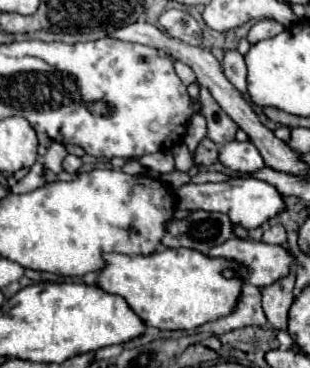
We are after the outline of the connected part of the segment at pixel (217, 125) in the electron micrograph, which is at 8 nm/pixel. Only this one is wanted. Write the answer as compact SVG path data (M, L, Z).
M200 88L200 102L202 102L200 114L204 114L208 120L208 138L214 140L218 146L232 142L238 130L236 122L216 104L216 100L210 96L206 88Z

